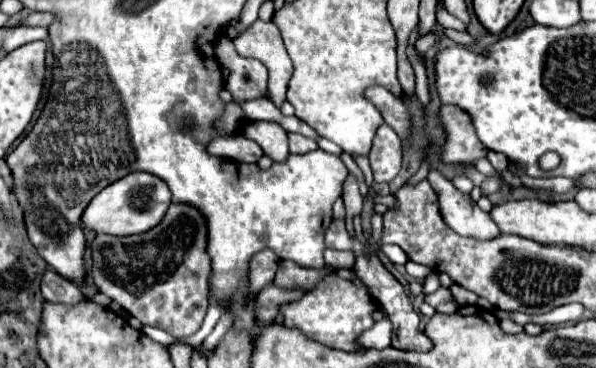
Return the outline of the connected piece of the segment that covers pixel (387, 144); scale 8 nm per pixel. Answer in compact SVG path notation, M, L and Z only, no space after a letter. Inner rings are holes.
M379 126L373 146L369 150L369 162L373 170L375 182L391 182L401 170L401 140L399 136L387 126Z

